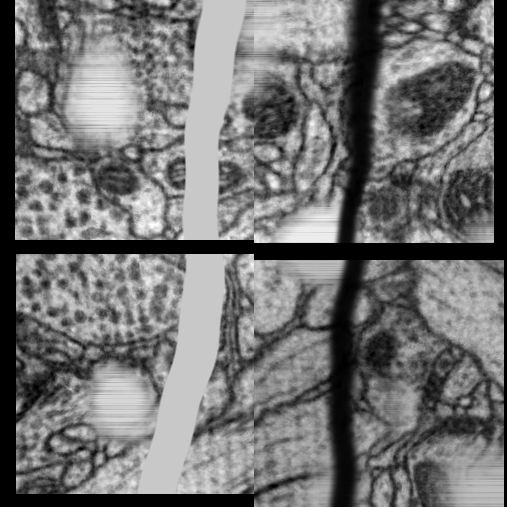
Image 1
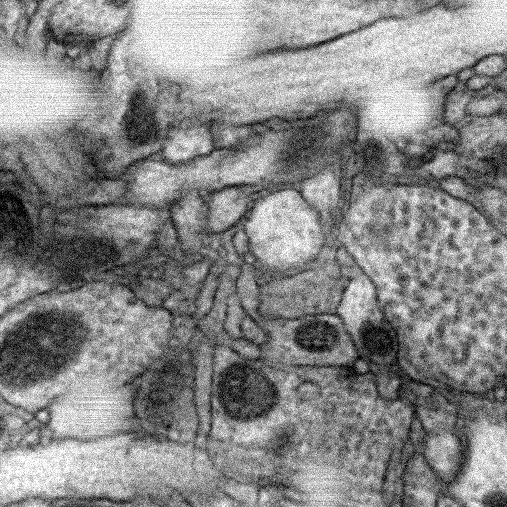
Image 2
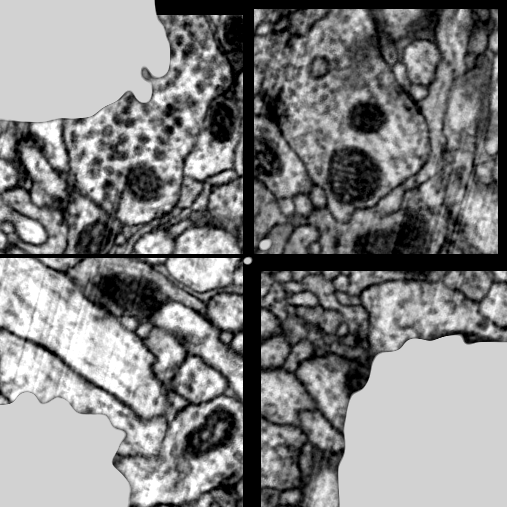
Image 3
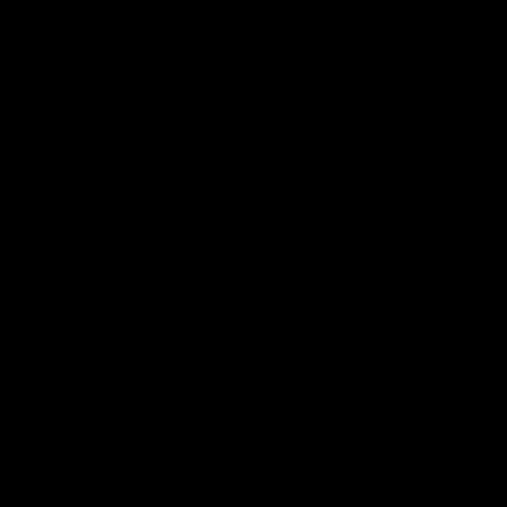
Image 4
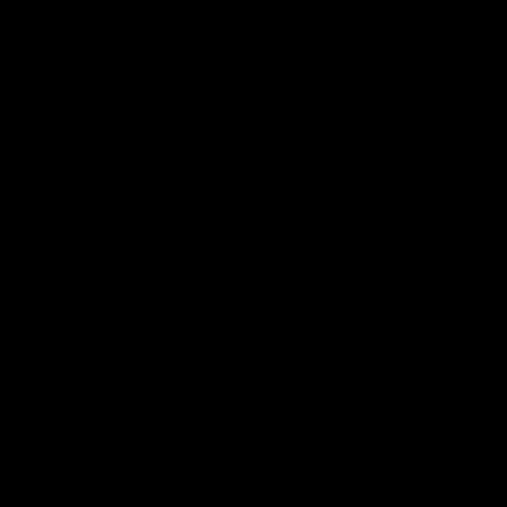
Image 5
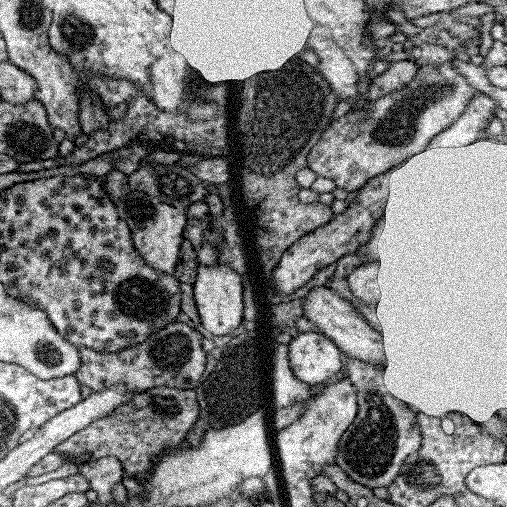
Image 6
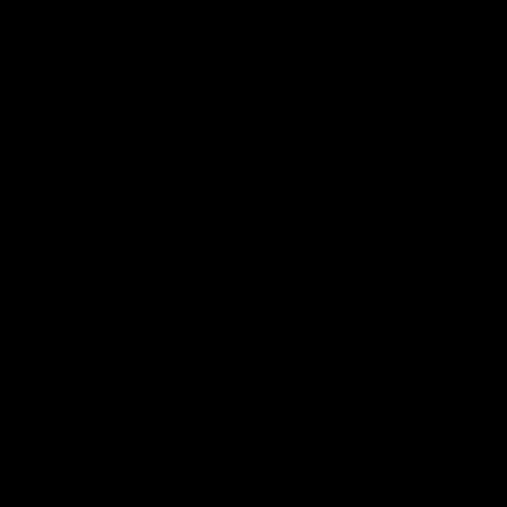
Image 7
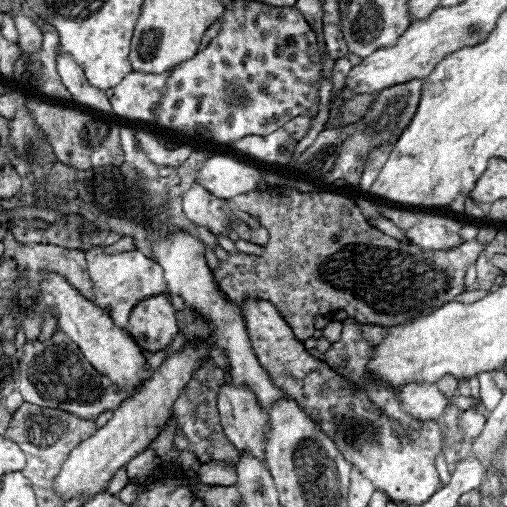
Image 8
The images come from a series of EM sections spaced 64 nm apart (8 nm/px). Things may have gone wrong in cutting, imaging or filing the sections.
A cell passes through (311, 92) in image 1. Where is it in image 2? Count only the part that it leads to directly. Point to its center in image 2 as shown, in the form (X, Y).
(203, 422)

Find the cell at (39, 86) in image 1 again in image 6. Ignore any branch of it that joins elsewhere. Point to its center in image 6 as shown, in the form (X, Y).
(15, 87)

